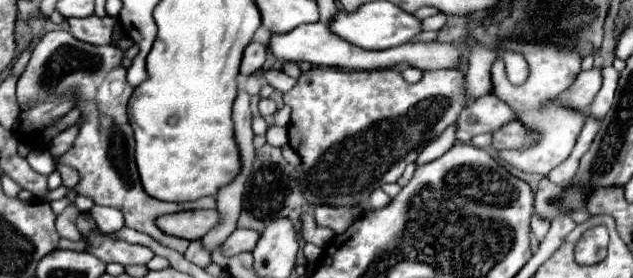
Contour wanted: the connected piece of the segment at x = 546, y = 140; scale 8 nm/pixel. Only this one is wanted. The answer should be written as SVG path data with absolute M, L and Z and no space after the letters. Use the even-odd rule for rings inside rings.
M520 38L503 39L498 47L503 51L518 51L526 57L528 67L530 67L530 75L522 85L512 85L506 77L506 67L502 59L496 59L492 65L492 93L502 99L512 111L516 111L518 121L522 125L526 125L528 131L532 131L532 135L536 137L536 141L526 147L526 149L504 149L498 151L500 159L504 159L506 163L526 171L526 173L540 173L540 175L548 175L554 167L558 167L564 159L568 159L570 151L576 145L576 139L582 131L582 125L586 121L586 113L582 111L574 111L570 107L562 107L558 103L560 93L564 93L578 77L580 69L580 61L582 57L570 49L552 45L552 43L522 43Z

